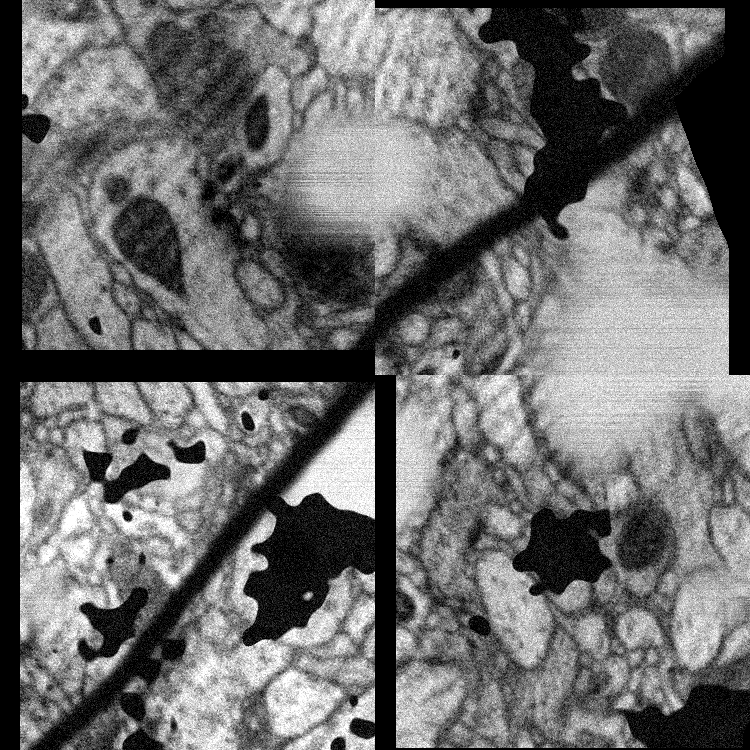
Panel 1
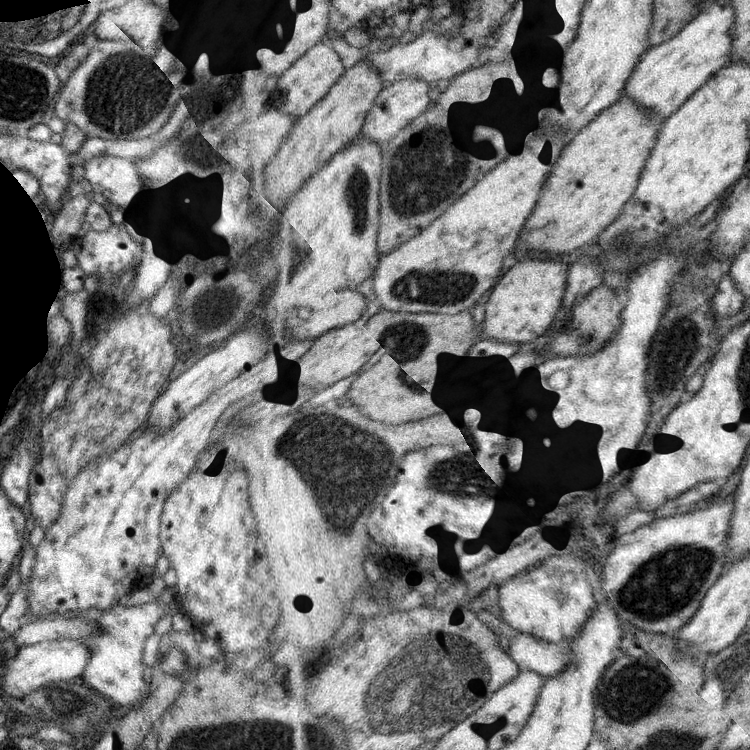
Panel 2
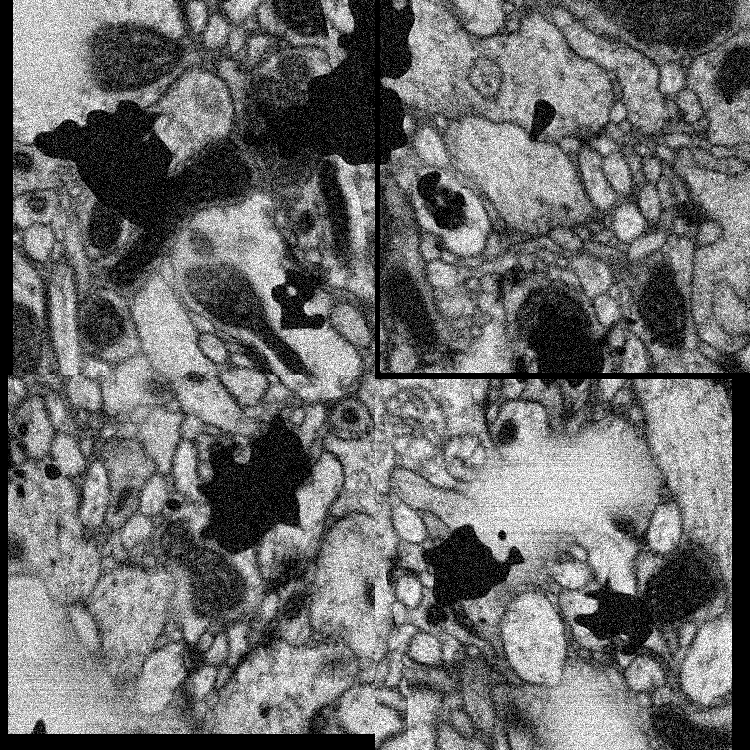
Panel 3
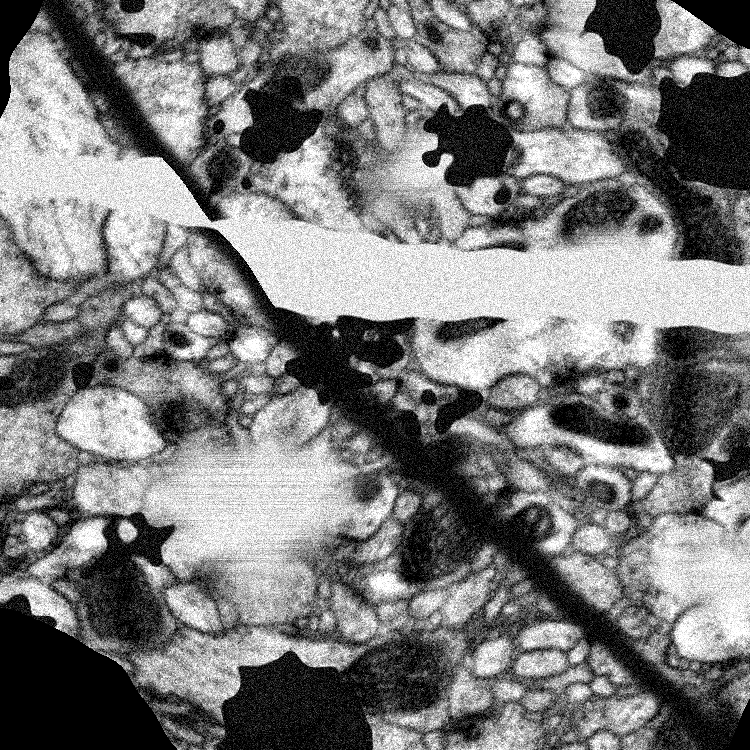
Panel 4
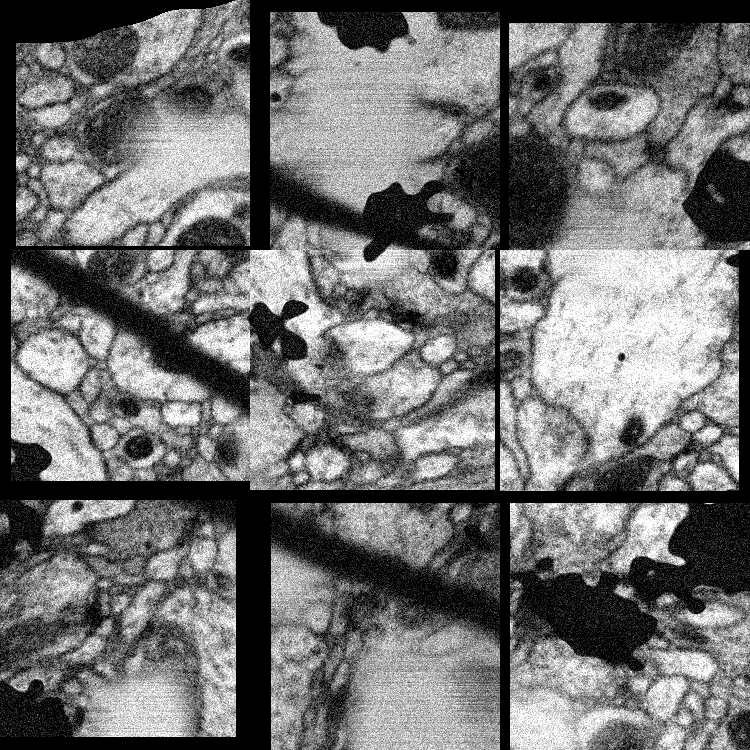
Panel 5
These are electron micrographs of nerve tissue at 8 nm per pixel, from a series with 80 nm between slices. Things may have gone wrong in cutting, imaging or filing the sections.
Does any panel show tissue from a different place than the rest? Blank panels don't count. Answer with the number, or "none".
2

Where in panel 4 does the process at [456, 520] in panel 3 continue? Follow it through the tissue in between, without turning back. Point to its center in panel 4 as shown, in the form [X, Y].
[287, 423]

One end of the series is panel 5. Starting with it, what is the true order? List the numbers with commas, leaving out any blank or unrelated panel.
5, 1, 3, 4

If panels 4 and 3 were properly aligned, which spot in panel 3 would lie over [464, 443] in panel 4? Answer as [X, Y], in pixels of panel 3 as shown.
[399, 299]

